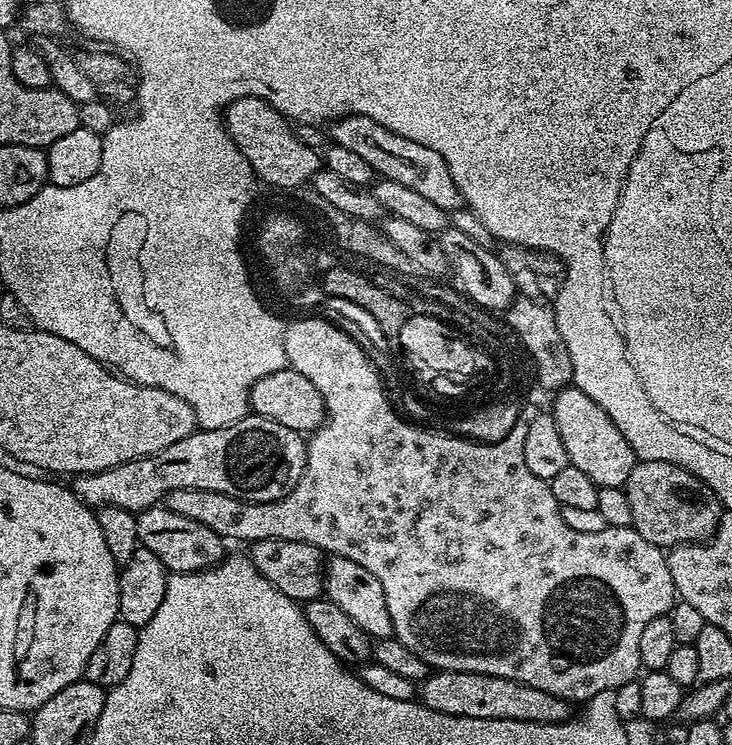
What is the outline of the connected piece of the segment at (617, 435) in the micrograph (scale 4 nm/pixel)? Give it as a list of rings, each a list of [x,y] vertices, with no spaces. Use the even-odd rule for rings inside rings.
[[[575,386],[565,387],[556,392],[554,399],[556,401],[550,404],[550,415],[558,426],[562,443],[566,445],[569,464],[578,466],[578,470],[583,470],[596,483],[597,488],[623,488],[638,461],[634,450],[630,450],[630,442],[622,438],[622,430],[618,430],[618,426],[610,422],[610,414],[606,414],[606,410],[602,410],[602,406],[598,406],[598,402],[590,398],[590,394],[582,394],[582,390]]]

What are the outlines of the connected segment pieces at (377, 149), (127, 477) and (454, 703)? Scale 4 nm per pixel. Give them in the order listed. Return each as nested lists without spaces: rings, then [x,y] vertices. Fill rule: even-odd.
[[[344,116],[340,120],[331,121],[330,128],[331,139],[338,146],[346,146],[346,150],[370,162],[377,177],[402,182],[402,186],[423,194],[428,201],[442,206],[442,210],[449,214],[457,208],[465,207],[464,195],[454,182],[454,174],[450,174],[450,166],[446,166],[446,158],[442,158],[438,150],[430,150],[430,146],[422,146],[422,142],[410,142],[410,138],[402,138],[402,134],[394,134],[386,130],[386,126],[374,122],[374,118],[365,116]]]
[[[249,414],[225,428],[205,428],[191,432],[182,442],[166,446],[153,456],[144,456],[141,460],[131,460],[101,472],[86,472],[75,477],[70,487],[82,503],[93,510],[105,508],[107,504],[118,506],[122,510],[138,513],[155,508],[175,488],[182,490],[206,490],[227,496],[236,496],[240,500],[251,500],[257,504],[269,504],[271,500],[280,500],[288,496],[302,478],[308,461],[308,445],[301,433],[282,426],[265,416]]]
[[[433,671],[419,685],[418,700],[423,707],[442,716],[490,718],[492,721],[521,720],[539,724],[559,724],[570,716],[569,701],[563,700],[561,696],[546,694],[546,690],[534,690],[534,686],[519,684],[510,678],[473,672]]]

